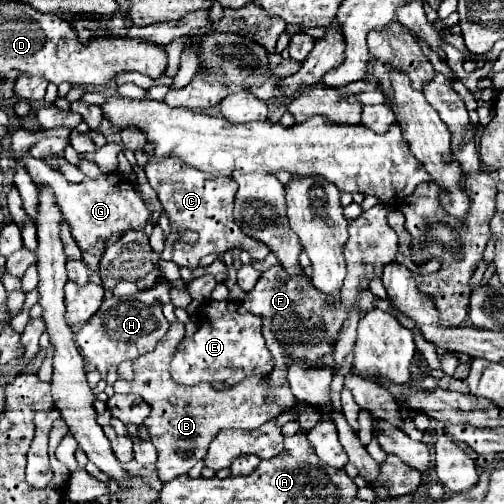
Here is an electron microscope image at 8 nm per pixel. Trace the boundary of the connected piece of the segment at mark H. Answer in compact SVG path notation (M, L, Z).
M160 282L158 286L138 292L132 298L106 298L100 310L94 314L90 322L86 322L76 332L76 344L86 362L96 368L108 368L112 364L120 364L124 360L134 360L144 352L150 352L160 342L162 334L168 330L170 322L162 314L164 302L170 300L168 282Z

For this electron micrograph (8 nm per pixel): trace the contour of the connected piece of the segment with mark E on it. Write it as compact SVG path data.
M228 300L206 302L202 306L198 314L198 330L194 332L194 336L184 338L180 342L170 362L172 380L184 386L192 386L198 382L216 382L216 380L236 384L248 374L268 376L272 368L274 360L266 350L260 318L244 310L240 302L236 302L236 306L228 306Z

